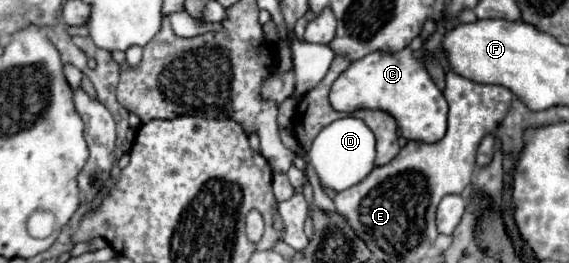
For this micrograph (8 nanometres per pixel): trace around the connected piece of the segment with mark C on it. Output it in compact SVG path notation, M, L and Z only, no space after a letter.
M409 47L395 53L375 51L363 59L351 61L331 85L329 101L331 107L341 113L353 113L357 109L387 111L397 121L399 131L407 141L419 139L425 143L435 143L443 137L443 131L447 131L447 101L429 77L425 65Z

